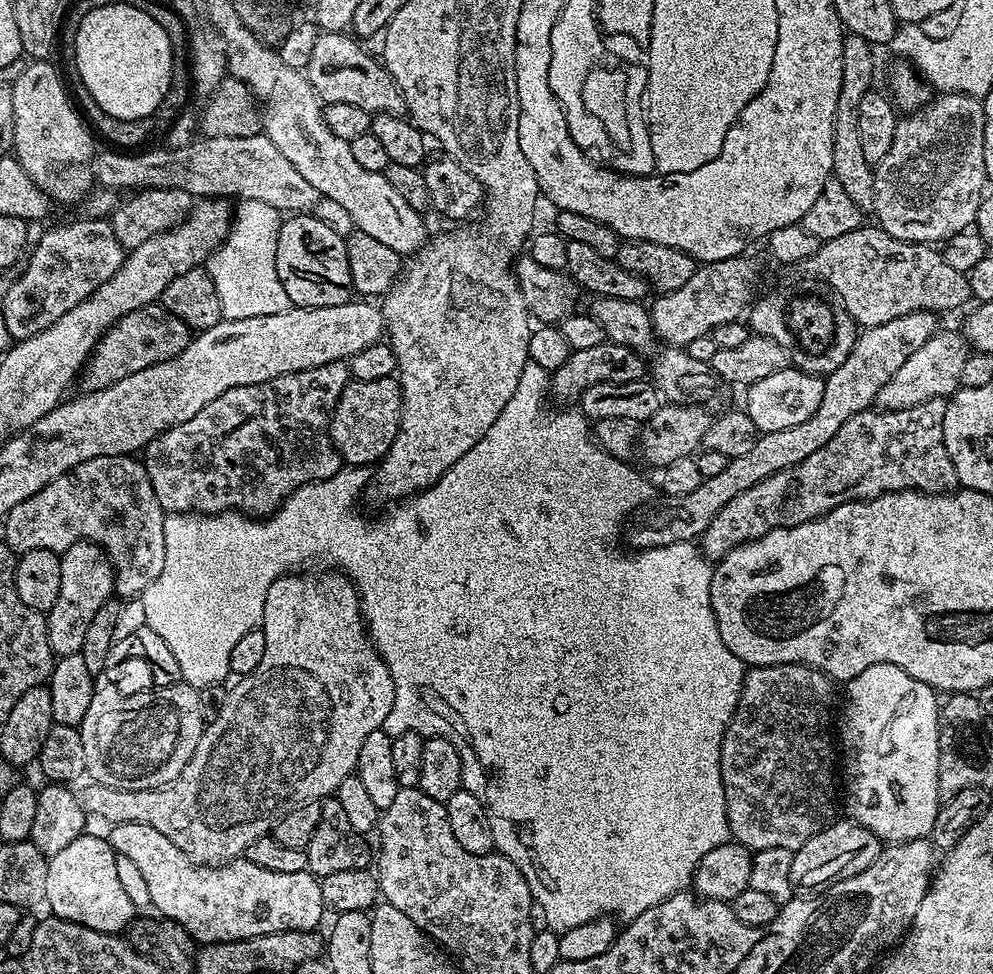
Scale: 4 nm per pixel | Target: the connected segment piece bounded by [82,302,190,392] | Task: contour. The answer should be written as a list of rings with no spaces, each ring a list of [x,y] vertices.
[[[157,302],[142,306],[116,321],[101,335],[99,344],[92,349],[92,355],[83,369],[83,387],[89,392],[97,392],[99,388],[110,386],[130,374],[138,374],[138,370],[146,370],[146,366],[166,362],[182,354],[189,339],[190,329],[186,322],[182,322],[182,318],[174,318],[174,314],[170,314],[163,304]]]

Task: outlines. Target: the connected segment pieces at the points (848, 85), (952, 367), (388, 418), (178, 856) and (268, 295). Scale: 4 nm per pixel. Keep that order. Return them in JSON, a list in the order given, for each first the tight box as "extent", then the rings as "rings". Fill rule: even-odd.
[{"extent":[832,34,876,210],"rings":[[[851,34],[845,35],[842,42],[842,86],[838,90],[838,106],[834,110],[834,134],[832,135],[832,176],[838,182],[842,182],[846,194],[854,206],[861,210],[871,209],[874,202],[874,168],[866,162],[858,131],[858,106],[862,103],[862,94],[873,91],[872,79],[876,76],[876,60],[872,57],[873,45],[866,42],[866,38],[858,38]]]},{"extent":[875,330,970,412],"rings":[[[938,330],[926,343],[918,346],[918,350],[914,350],[914,354],[910,354],[906,363],[895,372],[894,378],[890,378],[890,382],[878,390],[875,407],[889,412],[918,406],[930,398],[951,398],[961,388],[962,365],[970,355],[965,337],[956,332]]]},{"extent":[328,376,402,466],"rings":[[[387,376],[378,378],[378,382],[352,380],[342,390],[335,410],[330,413],[328,433],[345,465],[376,466],[390,450],[400,429],[401,418],[402,390],[399,379]]]},{"extent":[106,822,326,945],"rings":[[[122,822],[111,825],[107,830],[106,838],[117,856],[130,858],[140,868],[150,889],[152,908],[160,911],[157,913],[163,919],[173,920],[186,929],[193,940],[201,945],[245,940],[275,932],[310,932],[319,929],[320,919],[326,913],[320,880],[308,870],[298,874],[278,874],[275,870],[254,866],[254,862],[247,858],[237,858],[215,866],[197,862],[178,850],[178,846],[174,846],[166,834],[142,822]]]},{"extent":[206,200,289,320],"rings":[[[242,200],[235,205],[232,229],[206,265],[214,290],[218,290],[225,320],[262,318],[266,314],[282,314],[289,308],[288,295],[276,269],[281,223],[282,214],[274,206],[253,200]]]}]

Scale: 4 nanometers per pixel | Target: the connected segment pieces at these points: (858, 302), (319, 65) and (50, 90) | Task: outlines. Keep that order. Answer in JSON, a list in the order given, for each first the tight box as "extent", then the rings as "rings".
[{"extent":[802,226,972,329],"rings":[[[861,226],[850,230],[850,234],[841,234],[839,238],[823,241],[820,249],[802,265],[803,271],[808,271],[814,279],[829,284],[836,291],[835,299],[852,315],[861,329],[882,326],[882,322],[902,318],[902,314],[952,312],[972,300],[967,275],[951,268],[943,251],[930,244],[911,244],[899,240],[886,234],[879,226],[871,227]]]},{"extent":[306,31,406,116],"rings":[[[347,31],[321,32],[318,42],[314,42],[306,69],[310,86],[324,104],[347,102],[350,106],[359,106],[361,110],[373,114],[389,112],[404,116],[406,109],[402,90],[383,63],[377,57],[375,60],[359,43],[363,44]]]},{"extent":[11,60,97,205],"rings":[[[48,60],[28,62],[16,81],[11,83],[14,100],[14,159],[30,174],[30,178],[47,194],[49,201],[61,200],[64,204],[79,205],[84,197],[92,191],[91,165],[97,151],[92,145],[94,132],[86,123],[79,107],[74,103],[70,89],[62,72]]]}]

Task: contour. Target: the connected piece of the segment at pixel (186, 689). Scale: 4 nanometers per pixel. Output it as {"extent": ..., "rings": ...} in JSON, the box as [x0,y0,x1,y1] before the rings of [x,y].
{"extent":[78,682,206,790],"rings":[[[183,682],[149,689],[149,692],[132,692],[129,696],[116,688],[97,687],[93,691],[86,718],[82,718],[78,727],[86,753],[87,775],[92,776],[95,783],[114,786],[118,790],[160,788],[177,780],[190,762],[206,727],[199,691]]]}

